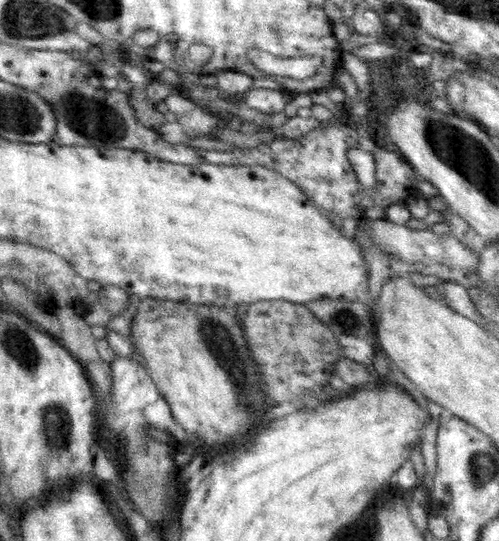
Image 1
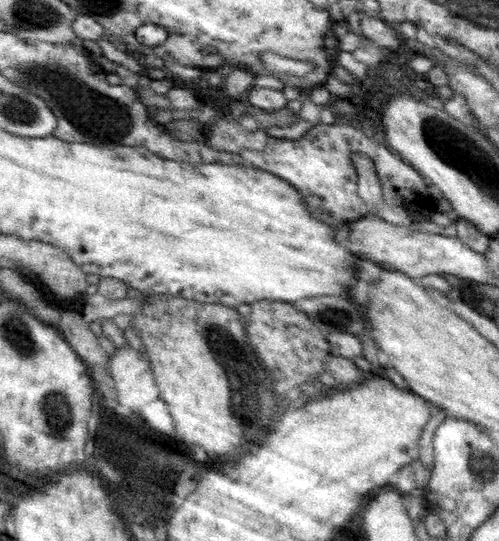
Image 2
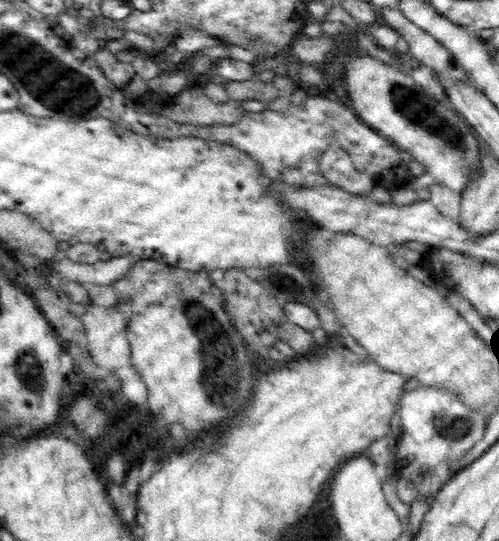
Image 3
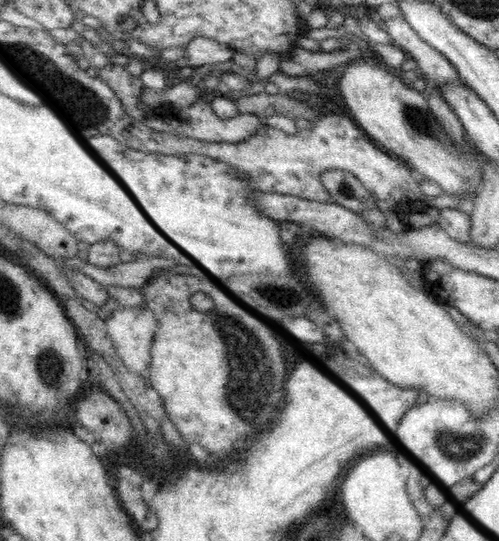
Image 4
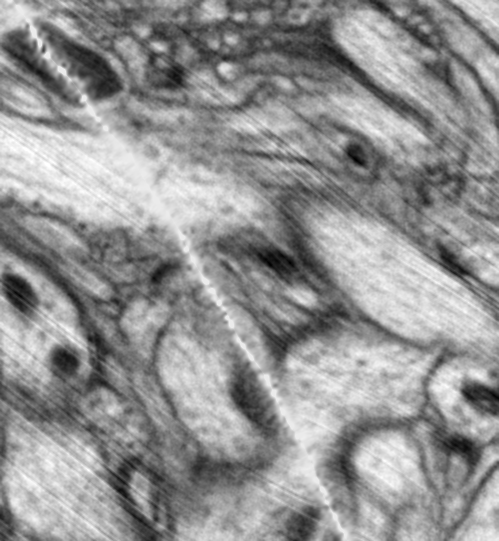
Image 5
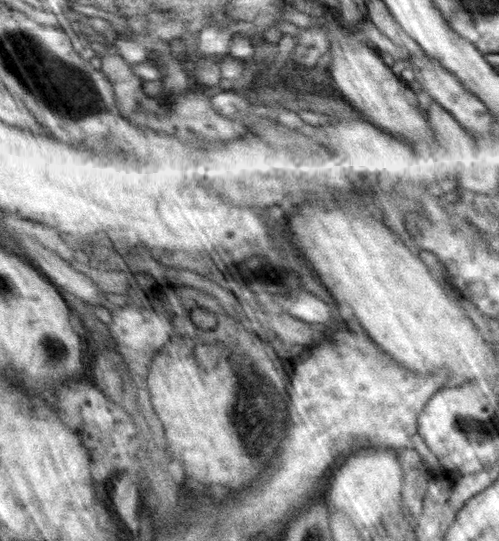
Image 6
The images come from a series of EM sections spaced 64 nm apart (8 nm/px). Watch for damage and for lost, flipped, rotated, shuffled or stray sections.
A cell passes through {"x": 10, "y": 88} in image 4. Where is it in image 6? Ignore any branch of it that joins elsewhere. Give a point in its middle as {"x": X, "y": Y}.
{"x": 5, "y": 106}

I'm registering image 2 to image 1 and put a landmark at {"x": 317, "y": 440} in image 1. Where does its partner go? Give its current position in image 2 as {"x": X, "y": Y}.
{"x": 314, "y": 441}

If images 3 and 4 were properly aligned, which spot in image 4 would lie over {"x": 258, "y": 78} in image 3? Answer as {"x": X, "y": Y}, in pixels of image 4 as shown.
{"x": 264, "y": 94}

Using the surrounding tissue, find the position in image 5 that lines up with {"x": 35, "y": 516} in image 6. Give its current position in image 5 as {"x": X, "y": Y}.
{"x": 49, "y": 509}

